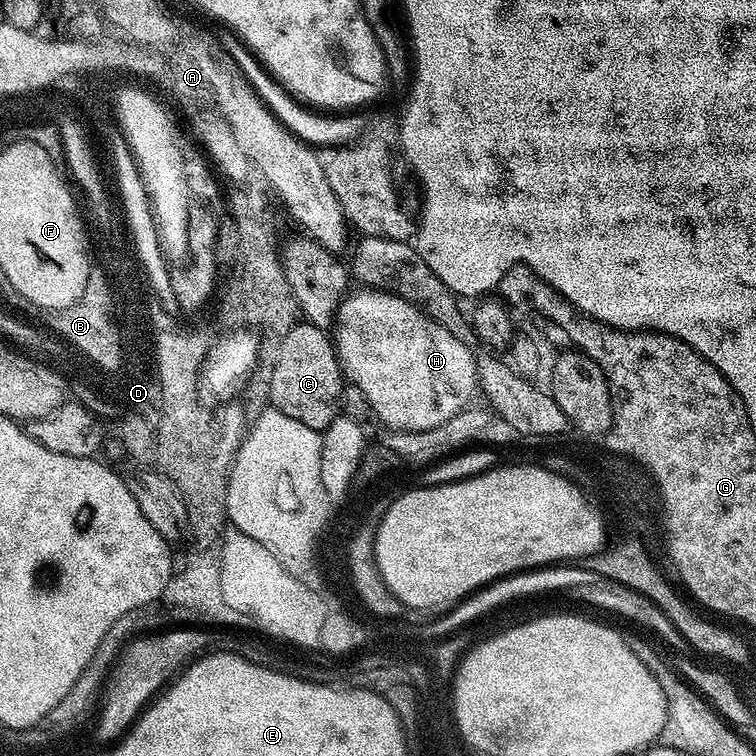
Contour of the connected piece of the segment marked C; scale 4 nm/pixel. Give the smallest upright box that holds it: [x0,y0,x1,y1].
[266,322,346,433]

